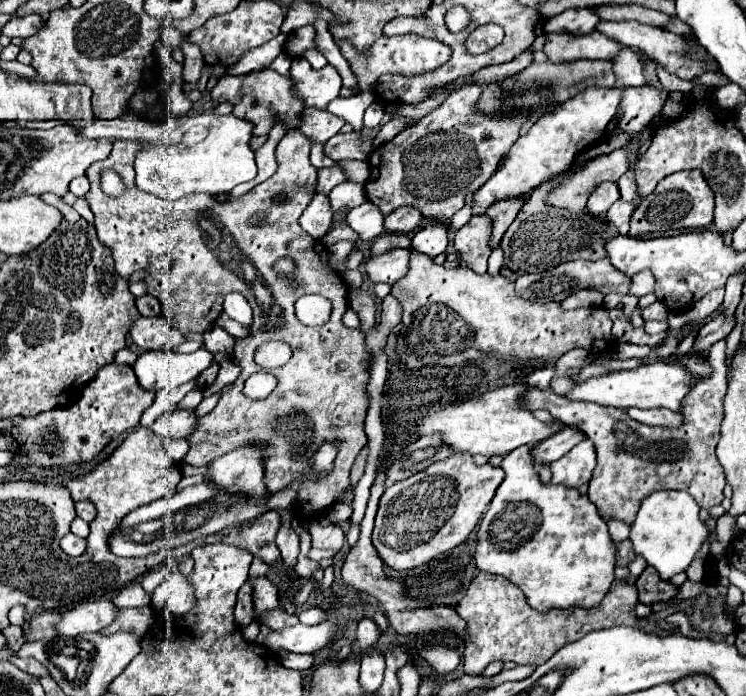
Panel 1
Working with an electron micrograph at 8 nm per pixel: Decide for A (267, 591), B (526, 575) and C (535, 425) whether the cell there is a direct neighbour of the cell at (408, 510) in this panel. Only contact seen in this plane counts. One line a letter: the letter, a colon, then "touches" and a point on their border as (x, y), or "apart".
A: apart
B: touches (493, 496)
C: touches (464, 451)

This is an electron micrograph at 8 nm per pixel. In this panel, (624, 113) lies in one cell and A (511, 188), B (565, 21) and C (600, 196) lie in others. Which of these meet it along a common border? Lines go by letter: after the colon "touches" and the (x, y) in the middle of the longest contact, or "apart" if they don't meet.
A: touches (619, 101)
B: apart
C: apart

